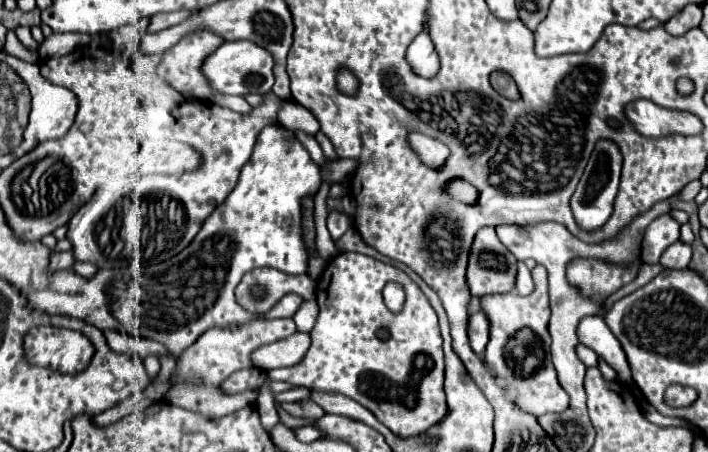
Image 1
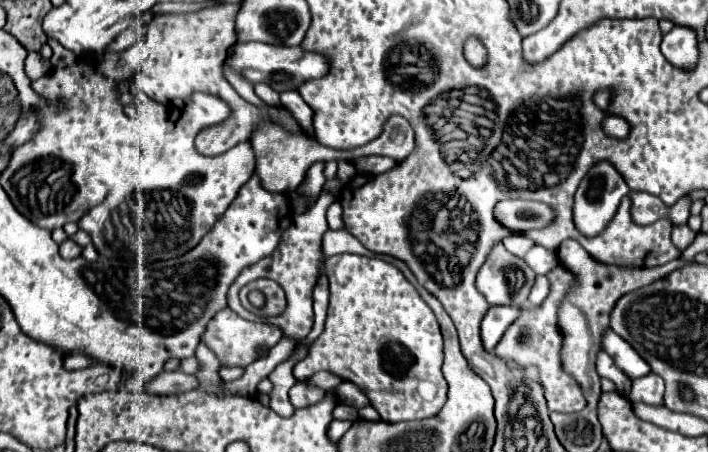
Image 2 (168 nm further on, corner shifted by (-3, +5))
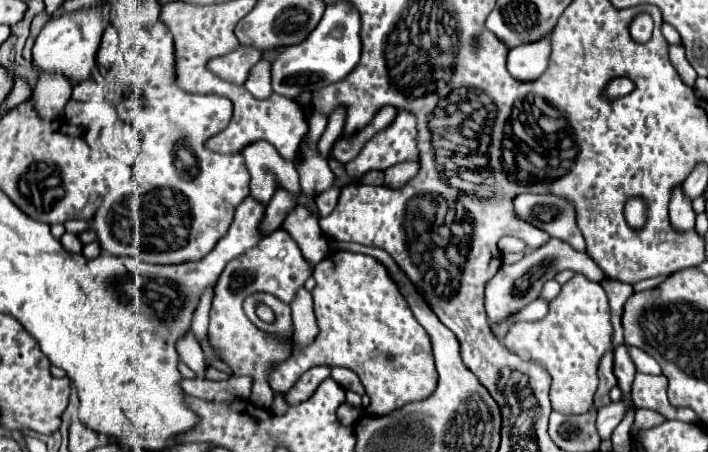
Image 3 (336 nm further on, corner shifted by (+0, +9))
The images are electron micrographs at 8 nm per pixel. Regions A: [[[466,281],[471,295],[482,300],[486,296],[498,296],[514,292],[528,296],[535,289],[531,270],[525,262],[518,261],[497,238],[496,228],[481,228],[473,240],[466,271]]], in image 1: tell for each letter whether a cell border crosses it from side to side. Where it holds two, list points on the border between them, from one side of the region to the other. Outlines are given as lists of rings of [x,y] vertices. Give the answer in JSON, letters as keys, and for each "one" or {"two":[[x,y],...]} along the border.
{"A":{"two":[[518,261],[517,277],[515,292]]}}

